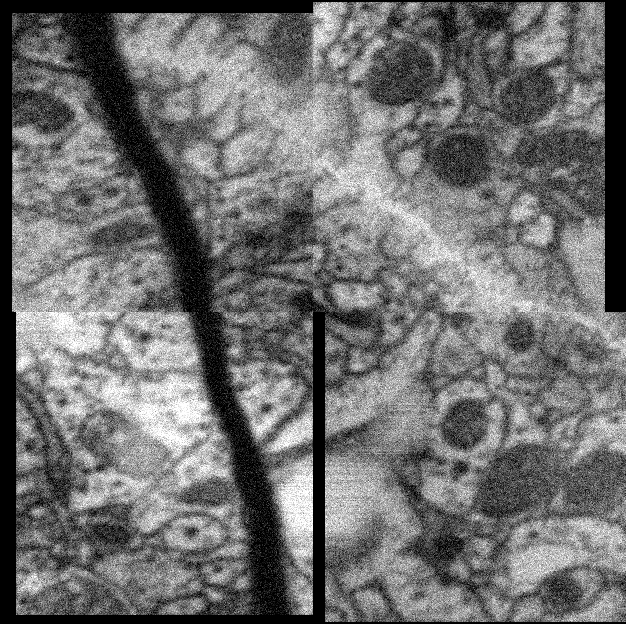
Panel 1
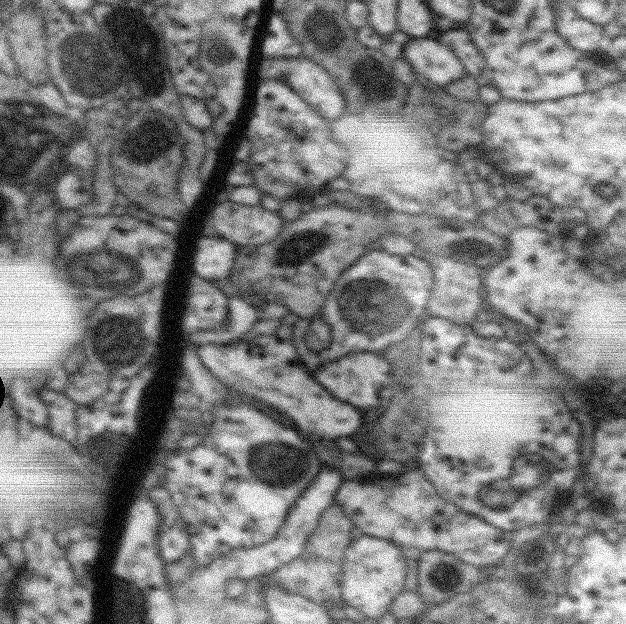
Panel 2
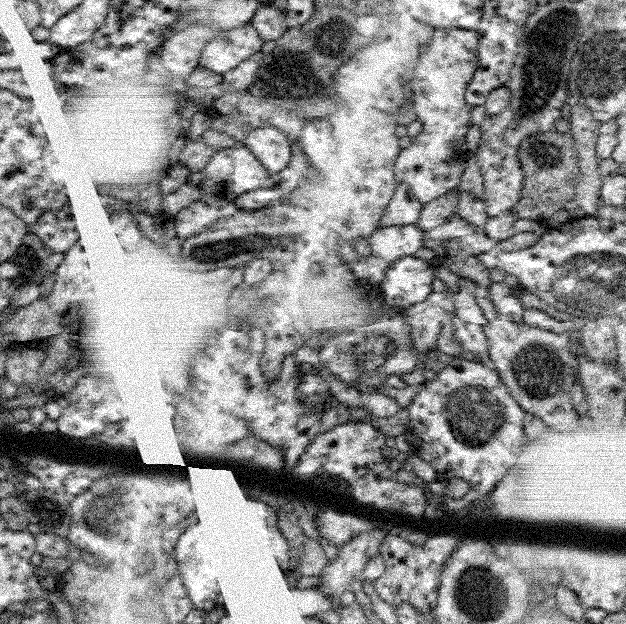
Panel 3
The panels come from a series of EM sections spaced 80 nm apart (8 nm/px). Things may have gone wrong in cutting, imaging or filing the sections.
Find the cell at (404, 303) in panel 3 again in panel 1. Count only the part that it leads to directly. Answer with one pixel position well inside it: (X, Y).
(351, 296)

